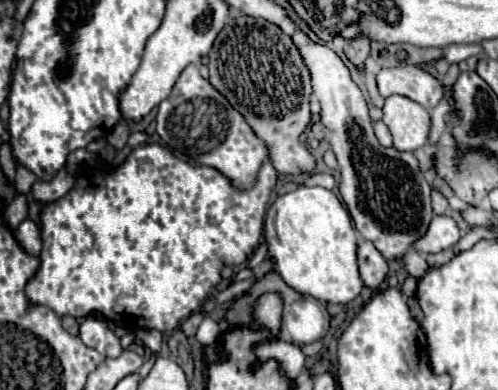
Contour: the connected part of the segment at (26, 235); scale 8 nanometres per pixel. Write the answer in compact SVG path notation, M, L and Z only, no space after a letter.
M29 218L19 224L19 228L17 228L17 240L19 240L19 244L23 246L23 250L27 254L39 256L39 252L41 252L41 236L39 236L37 226Z

